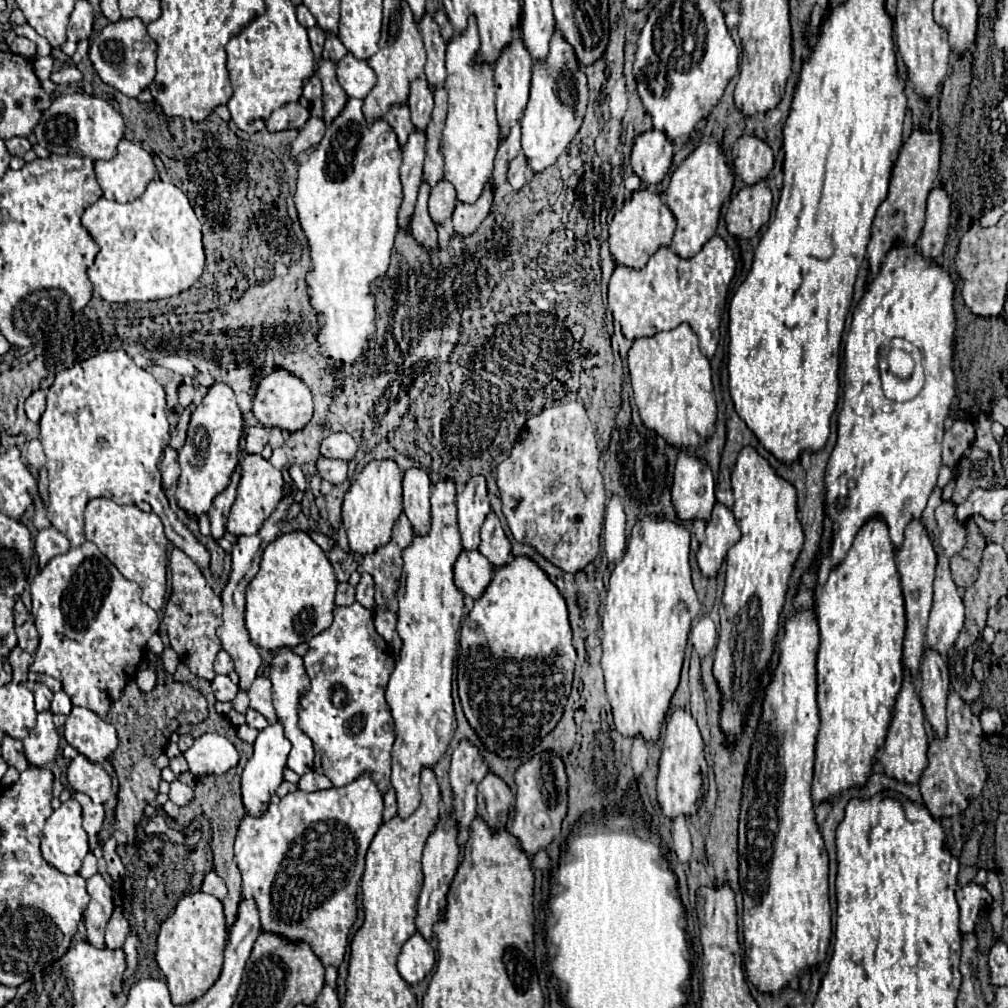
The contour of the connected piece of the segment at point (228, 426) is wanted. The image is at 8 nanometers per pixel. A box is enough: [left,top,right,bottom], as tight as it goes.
[174,383,242,521]

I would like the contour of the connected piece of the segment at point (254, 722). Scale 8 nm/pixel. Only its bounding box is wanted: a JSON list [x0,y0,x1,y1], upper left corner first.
[246,709,268,731]

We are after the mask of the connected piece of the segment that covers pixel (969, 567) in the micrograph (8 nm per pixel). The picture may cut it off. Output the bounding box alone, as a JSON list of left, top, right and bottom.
[950,517,986,589]

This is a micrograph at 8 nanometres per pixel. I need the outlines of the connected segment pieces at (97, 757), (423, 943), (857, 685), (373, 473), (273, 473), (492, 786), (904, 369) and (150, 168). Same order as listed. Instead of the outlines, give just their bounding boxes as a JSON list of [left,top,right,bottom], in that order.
[[64,707,118,763],[398,931,434,985],[812,517,906,803],[342,459,402,555],[226,455,284,535],[478,773,514,829],[890,351,912,377],[94,139,156,203]]

